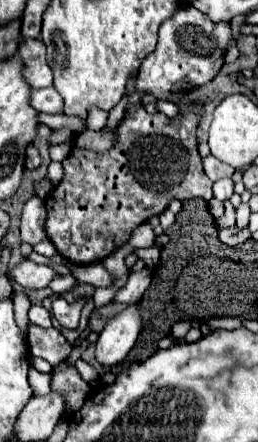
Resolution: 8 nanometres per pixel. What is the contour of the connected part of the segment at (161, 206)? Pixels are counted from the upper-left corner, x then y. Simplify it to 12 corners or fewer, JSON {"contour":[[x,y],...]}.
{"contour":[[203,102],[133,106],[107,152],[73,148],[47,238],[101,262],[171,200],[213,198]]}

